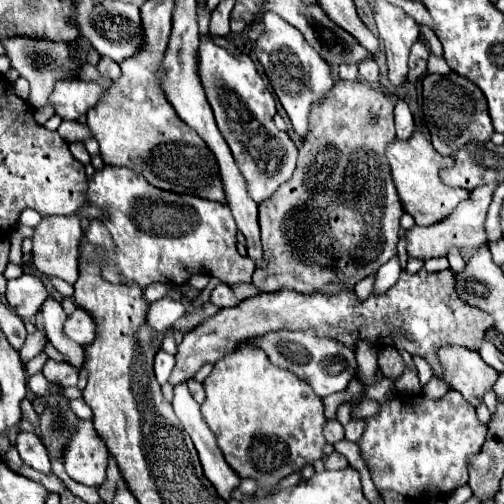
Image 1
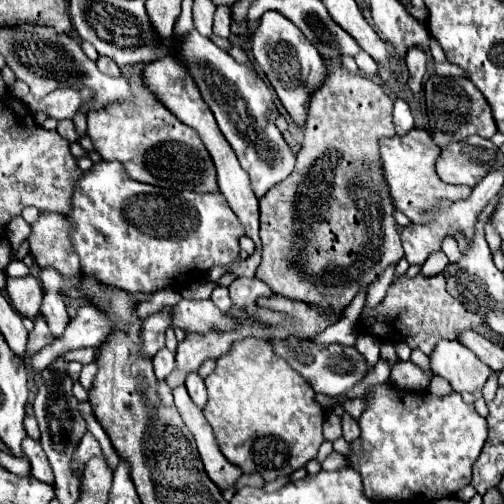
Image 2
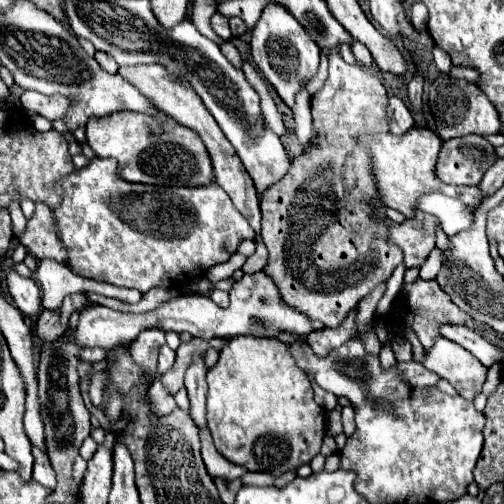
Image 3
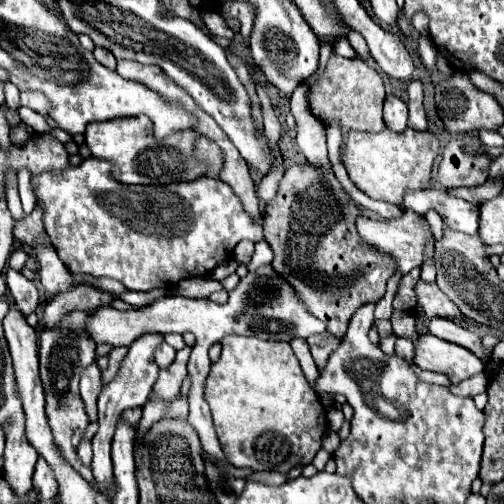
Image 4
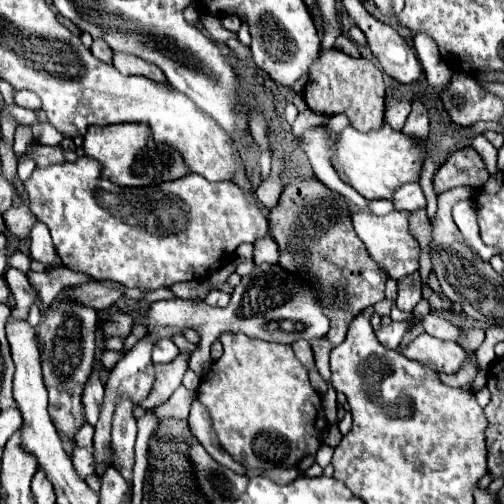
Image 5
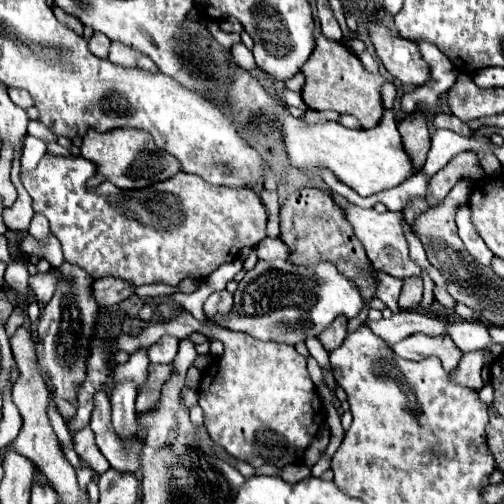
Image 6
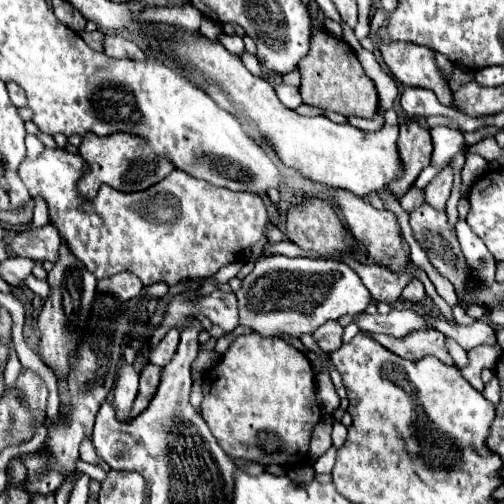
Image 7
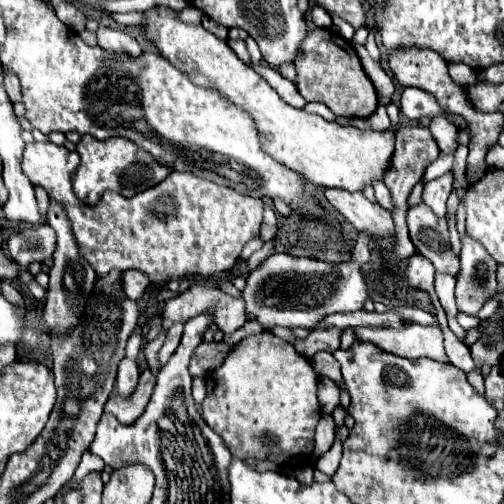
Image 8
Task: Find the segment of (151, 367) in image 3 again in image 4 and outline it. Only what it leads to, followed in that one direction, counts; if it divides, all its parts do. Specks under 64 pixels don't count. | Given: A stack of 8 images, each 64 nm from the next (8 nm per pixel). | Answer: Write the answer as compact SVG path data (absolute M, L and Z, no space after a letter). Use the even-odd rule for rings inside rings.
M144 334L140 338L136 338L126 354L126 358L120 362L118 374L114 376L114 380L110 380L98 398L98 432L92 438L92 450L94 450L94 460L92 460L92 472L96 478L96 490L98 492L106 492L112 486L112 458L110 458L110 442L114 436L114 426L120 418L120 414L126 408L134 408L134 406L144 406L148 400L148 394L158 378L158 366L154 362L154 350L156 346L164 340L162 334Z

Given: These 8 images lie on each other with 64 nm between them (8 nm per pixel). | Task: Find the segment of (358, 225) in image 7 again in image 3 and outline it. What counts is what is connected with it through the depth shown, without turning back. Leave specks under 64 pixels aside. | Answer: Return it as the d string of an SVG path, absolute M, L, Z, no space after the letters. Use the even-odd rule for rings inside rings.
M416 210L414 216L406 218L402 224L390 222L386 240L396 244L402 250L406 268L422 266L430 250L436 246L434 244L436 226L438 226L438 220L432 214L424 214Z

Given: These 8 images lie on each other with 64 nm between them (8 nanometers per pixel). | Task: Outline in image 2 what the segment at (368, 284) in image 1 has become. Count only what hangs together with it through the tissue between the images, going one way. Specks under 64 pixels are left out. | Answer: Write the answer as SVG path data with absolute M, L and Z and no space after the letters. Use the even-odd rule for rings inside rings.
M362 290L350 304L350 308L346 308L344 316L340 316L340 320L332 326L328 326L324 332L316 334L312 338L312 342L316 342L318 346L330 346L330 344L354 344L356 336L358 336L358 318L362 314L364 308L364 298L366 298L366 290Z

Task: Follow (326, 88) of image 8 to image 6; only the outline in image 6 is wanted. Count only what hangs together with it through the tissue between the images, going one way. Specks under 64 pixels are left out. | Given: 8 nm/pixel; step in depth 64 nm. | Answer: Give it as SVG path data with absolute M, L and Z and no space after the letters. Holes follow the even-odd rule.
M326 36L316 38L316 48L308 62L302 66L302 74L306 78L302 88L304 104L312 110L336 110L340 114L356 116L364 128L374 128L382 116L382 100L380 86L382 76L374 76L364 70L362 62L350 52L342 42L328 40Z

